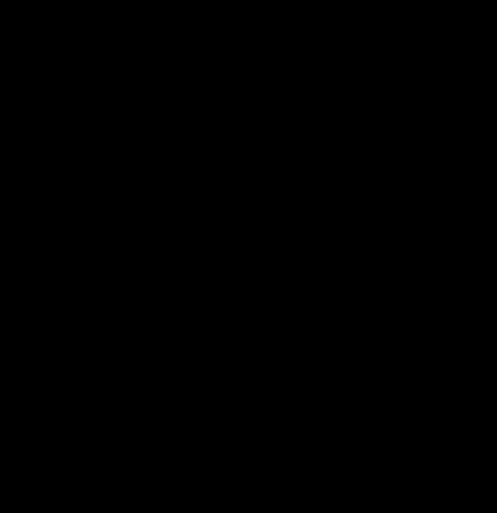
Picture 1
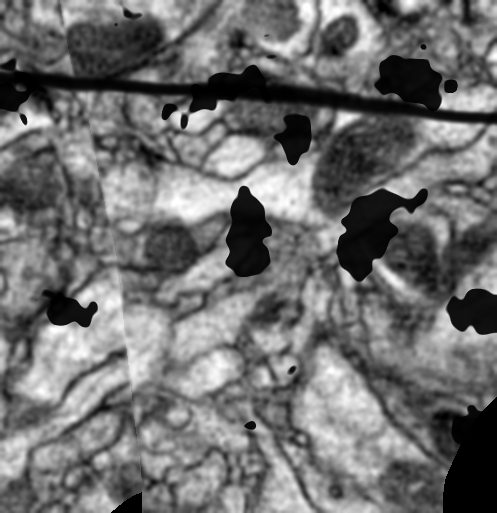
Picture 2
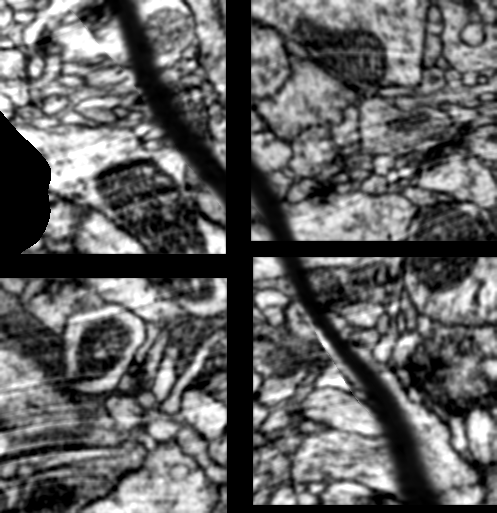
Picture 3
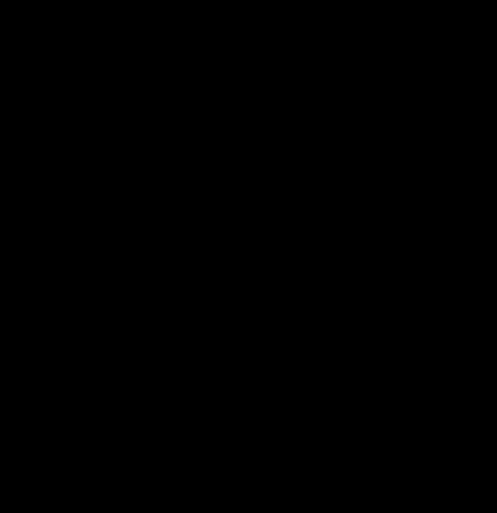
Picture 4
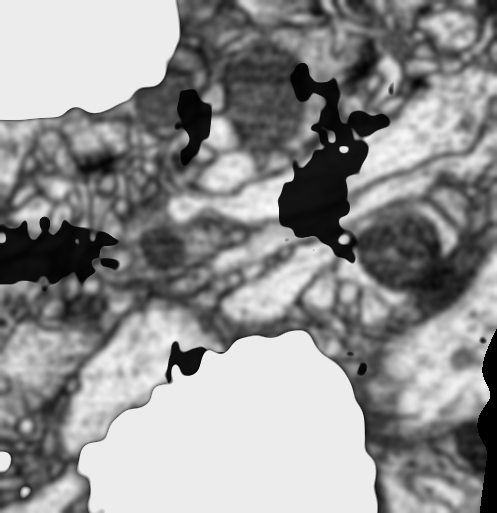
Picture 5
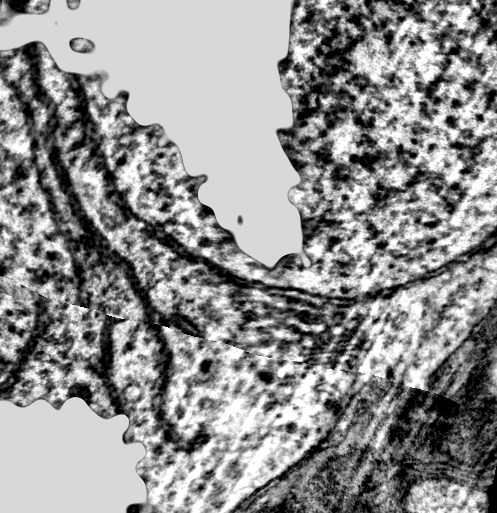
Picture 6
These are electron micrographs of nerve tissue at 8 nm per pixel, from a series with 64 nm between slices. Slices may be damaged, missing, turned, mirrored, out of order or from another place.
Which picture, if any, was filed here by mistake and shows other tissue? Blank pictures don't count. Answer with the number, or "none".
6

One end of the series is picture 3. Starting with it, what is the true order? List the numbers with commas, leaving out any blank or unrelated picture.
3, 2, 5

